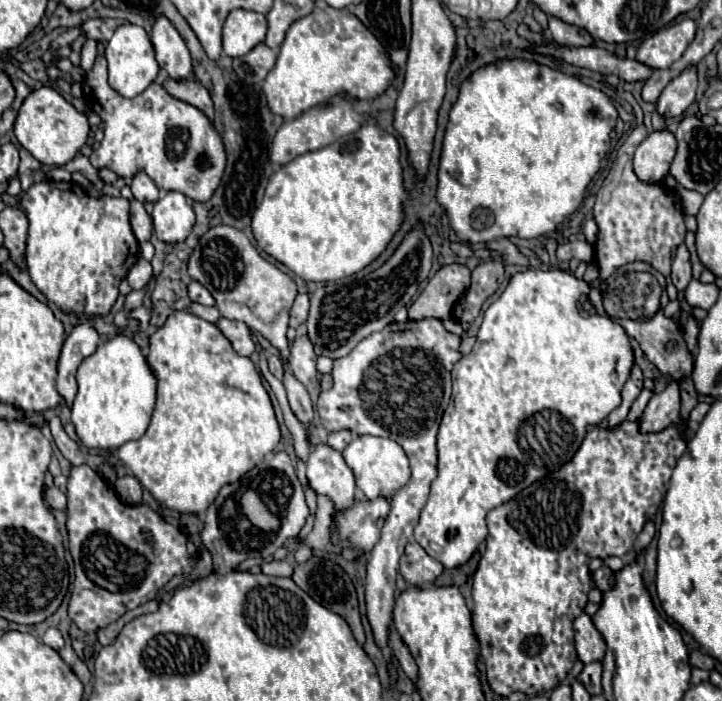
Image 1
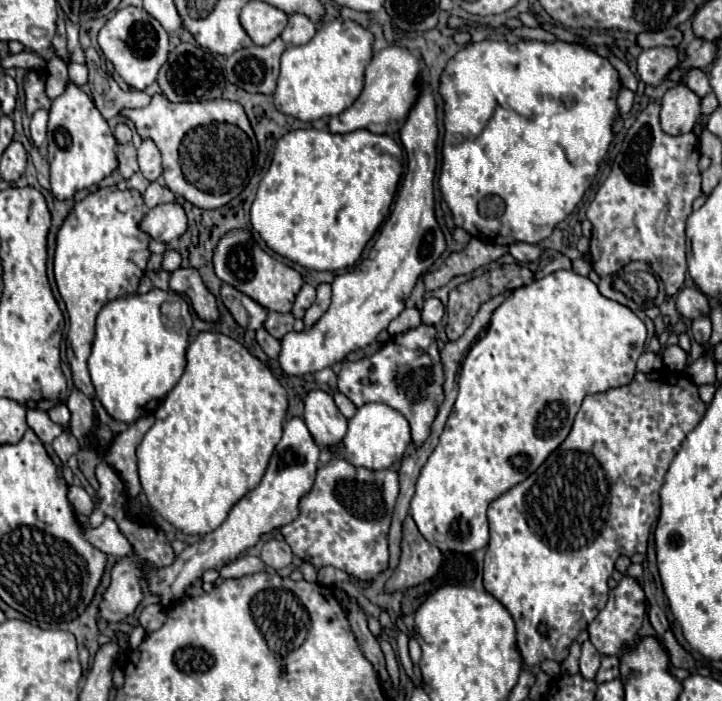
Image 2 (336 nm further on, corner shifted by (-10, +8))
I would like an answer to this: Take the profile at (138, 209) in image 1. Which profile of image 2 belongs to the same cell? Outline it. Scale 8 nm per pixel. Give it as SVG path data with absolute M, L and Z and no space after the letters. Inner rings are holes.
M152 181L150 185L148 185L148 189L146 189L146 193L144 193L144 203L152 209L152 207L156 207L156 205L160 205L160 203L176 203L178 199L176 199L176 195L166 187L166 185L162 185L162 183L158 183L158 181Z

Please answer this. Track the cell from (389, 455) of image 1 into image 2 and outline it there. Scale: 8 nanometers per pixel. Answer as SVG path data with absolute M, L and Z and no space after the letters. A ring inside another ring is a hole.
M366 403L356 411L354 417L348 419L348 431L342 439L346 461L356 467L366 467L372 471L388 469L396 461L402 459L408 443L410 443L410 425L396 409L384 403Z

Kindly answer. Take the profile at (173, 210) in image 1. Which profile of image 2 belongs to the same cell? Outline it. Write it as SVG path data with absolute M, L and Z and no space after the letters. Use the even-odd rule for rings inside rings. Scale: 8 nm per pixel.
M180 203L156 205L142 217L138 227L154 241L170 243L186 231L186 213Z

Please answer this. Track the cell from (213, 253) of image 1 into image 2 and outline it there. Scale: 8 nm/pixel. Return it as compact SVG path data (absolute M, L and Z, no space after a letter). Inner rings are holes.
M236 229L220 239L220 243L214 251L214 271L224 283L246 293L248 297L252 297L256 303L260 303L268 311L278 311L278 313L292 311L294 297L304 283L302 275L296 269L292 269L292 267L276 261L268 253L264 253L256 245L252 235L248 231L240 231L240 229Z

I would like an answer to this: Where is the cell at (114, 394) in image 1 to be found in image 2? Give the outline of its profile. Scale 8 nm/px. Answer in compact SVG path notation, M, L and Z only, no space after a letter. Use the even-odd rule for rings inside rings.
M162 289L142 295L122 295L102 307L96 317L96 337L92 355L88 357L88 371L100 403L116 421L134 423L158 409L160 399L164 399L184 373L190 327L192 315L184 297ZM164 303L180 303L180 325L168 325L168 319L162 315Z

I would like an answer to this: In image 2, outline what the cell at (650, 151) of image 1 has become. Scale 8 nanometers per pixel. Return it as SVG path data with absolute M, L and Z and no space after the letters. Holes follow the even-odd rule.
M678 83L664 93L660 123L668 135L692 131L698 117L700 117L700 97L684 83Z

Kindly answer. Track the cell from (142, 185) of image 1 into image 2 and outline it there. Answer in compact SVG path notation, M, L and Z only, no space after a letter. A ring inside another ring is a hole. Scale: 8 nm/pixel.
M144 139L138 147L138 165L142 175L148 181L156 181L162 175L162 163L160 163L160 151L152 143L152 139Z

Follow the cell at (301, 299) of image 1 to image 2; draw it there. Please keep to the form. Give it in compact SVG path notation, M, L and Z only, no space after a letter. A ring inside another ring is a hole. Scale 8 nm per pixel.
M302 285L300 293L296 295L296 301L294 301L294 309L292 309L294 317L302 317L304 311L314 303L314 299L316 299L316 289L312 285Z

